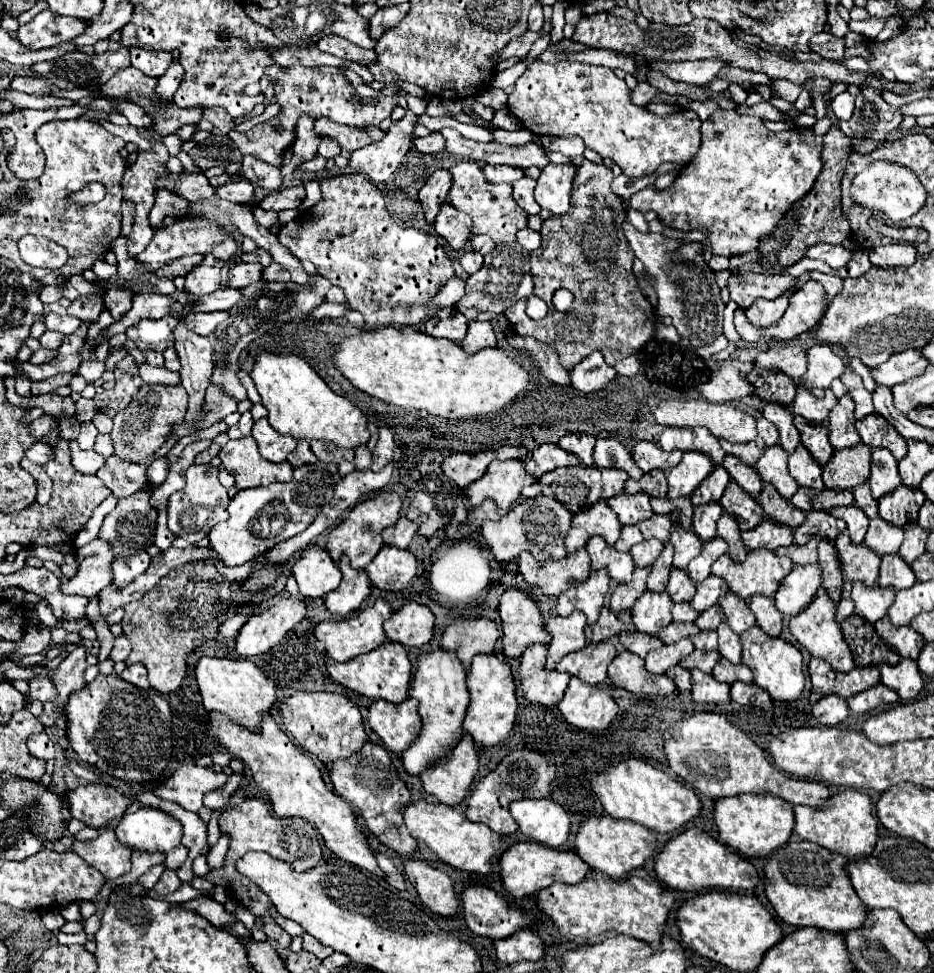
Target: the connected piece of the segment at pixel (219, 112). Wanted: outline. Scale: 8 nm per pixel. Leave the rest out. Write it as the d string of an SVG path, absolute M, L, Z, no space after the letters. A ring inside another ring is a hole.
M215 107L215 109L207 109L205 119L211 121L213 127L219 129L221 133L229 133L231 129L235 129L235 121L233 121L233 117L229 117L229 115L227 115L223 109L219 109L219 107Z

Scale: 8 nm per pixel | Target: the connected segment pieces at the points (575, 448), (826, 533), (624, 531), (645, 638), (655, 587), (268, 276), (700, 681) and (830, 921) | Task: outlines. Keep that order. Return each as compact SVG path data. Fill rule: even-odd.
M575 433L575 435L565 435L557 443L561 449L577 455L583 465L593 465L593 447L595 447L595 437L589 433Z
M813 509L813 511L807 513L805 523L795 529L795 543L803 545L813 535L827 537L827 539L835 541L835 537L839 533L843 533L843 531L845 531L845 523L841 519L833 517L829 511L817 511L817 509Z
M623 525L621 527L621 537L619 537L619 541L615 543L615 549L617 551L629 551L635 543L639 543L643 539L643 535L641 535L641 531L639 531L639 527L637 525Z
M621 631L619 635L621 643L625 645L625 649L633 651L635 655L639 655L641 659L651 651L651 649L659 649L663 645L663 641L659 641L659 637L655 635L647 635L647 633L627 633L627 631Z
M665 543L661 555L657 557L657 561L651 567L651 575L647 579L647 589L651 589L651 591L665 591L667 581L669 581L671 563L673 563L673 549L671 549L671 543Z
M271 263L265 271L263 271L263 279L265 281L289 281L289 273L287 269L283 269L277 263Z
M691 669L691 683L693 683L693 699L697 703L727 703L729 699L729 685L719 683L713 675L703 673L701 669Z
M789 841L779 847L765 863L765 895L777 911L779 919L801 927L817 927L845 933L863 925L867 905L857 897L843 865L847 859L809 841Z

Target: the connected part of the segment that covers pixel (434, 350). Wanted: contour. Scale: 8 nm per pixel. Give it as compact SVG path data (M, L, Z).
M383 327L375 331L363 331L361 335L345 339L335 353L335 367L357 389L369 393L371 397L377 397L391 405L399 405L403 409L429 411L431 415L445 419L487 417L487 413L501 413L501 409L509 407L515 401L515 397L519 397L531 387L531 371L523 369L517 355L501 347L487 347L469 355L463 351L459 343L431 337L427 333L415 331L413 327L403 327L403 329Z

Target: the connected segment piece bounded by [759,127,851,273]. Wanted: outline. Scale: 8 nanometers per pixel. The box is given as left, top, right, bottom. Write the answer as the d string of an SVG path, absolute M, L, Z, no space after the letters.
M831 127L823 137L823 171L815 181L815 189L811 189L801 203L797 201L791 207L791 213L787 213L787 217L779 223L779 229L775 229L775 237L771 237L771 241L761 241L759 245L759 253L765 261L765 273L781 273L783 267L797 263L803 257L803 249L807 247L817 243L841 245L849 237L849 221L841 211L841 179L845 175L849 153L849 137L839 127Z

